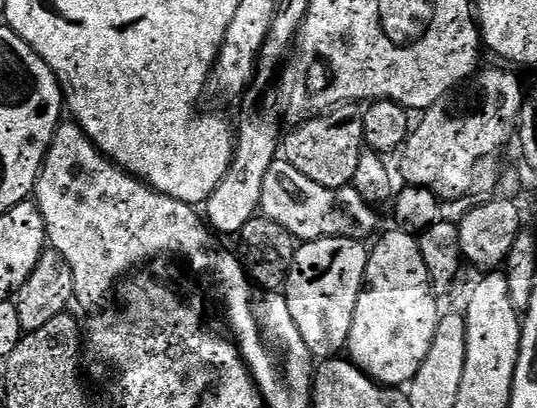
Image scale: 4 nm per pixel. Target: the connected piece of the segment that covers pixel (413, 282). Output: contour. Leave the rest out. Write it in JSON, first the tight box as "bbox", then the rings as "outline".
{"bbox":[348,231,440,386],"outline":[[[383,231],[366,257],[366,279],[352,318],[348,356],[379,384],[406,386],[420,370],[424,358],[428,358],[440,311],[428,266],[424,266],[424,254],[420,254],[418,236],[413,232],[393,231]]]}

